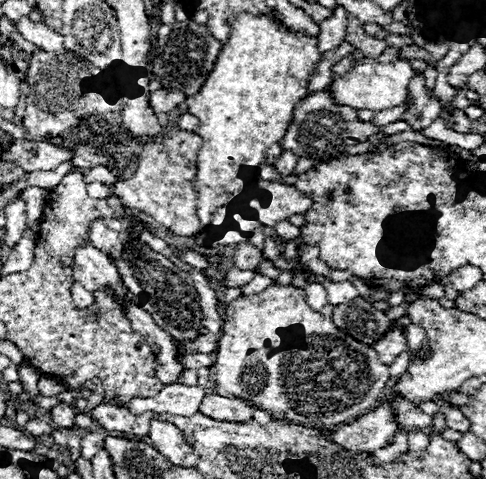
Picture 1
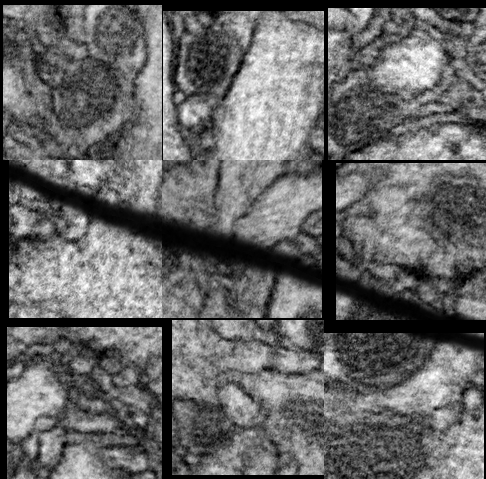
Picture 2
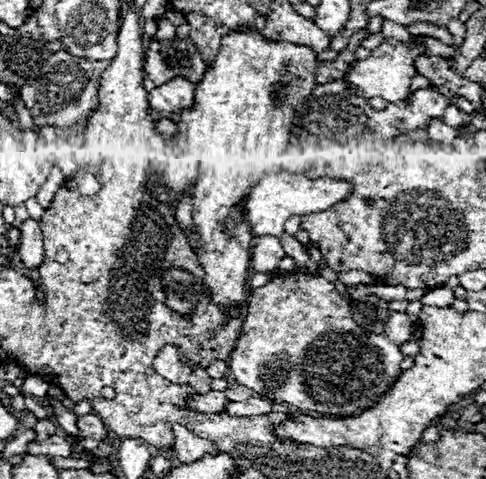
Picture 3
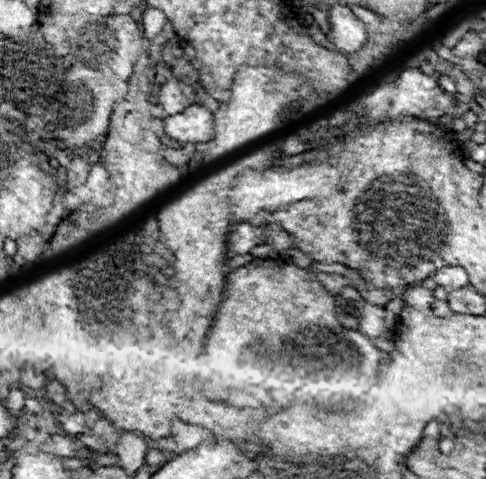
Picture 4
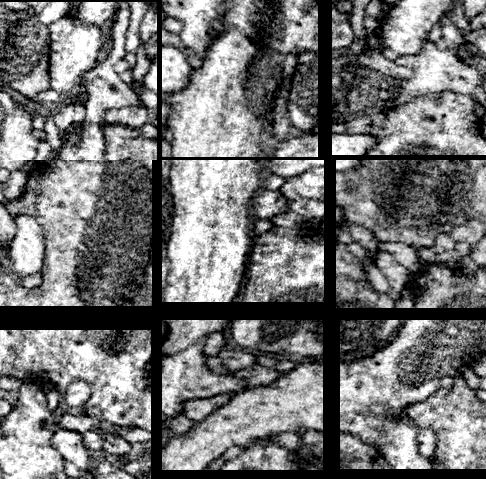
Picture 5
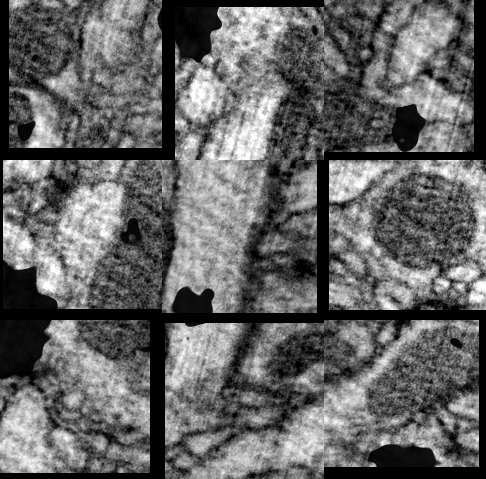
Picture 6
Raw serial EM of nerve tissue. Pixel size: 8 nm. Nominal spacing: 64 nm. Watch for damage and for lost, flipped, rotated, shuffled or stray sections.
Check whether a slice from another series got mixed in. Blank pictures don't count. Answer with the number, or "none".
none

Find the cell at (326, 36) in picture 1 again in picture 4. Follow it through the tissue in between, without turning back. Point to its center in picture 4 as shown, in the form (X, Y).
(349, 34)

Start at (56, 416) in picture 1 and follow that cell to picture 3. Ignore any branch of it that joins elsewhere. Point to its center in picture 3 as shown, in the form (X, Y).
(90, 426)

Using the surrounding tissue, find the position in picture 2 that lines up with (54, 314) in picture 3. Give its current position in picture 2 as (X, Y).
(102, 277)

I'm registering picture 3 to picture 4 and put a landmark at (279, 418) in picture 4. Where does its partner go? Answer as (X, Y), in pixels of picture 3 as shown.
(279, 421)

